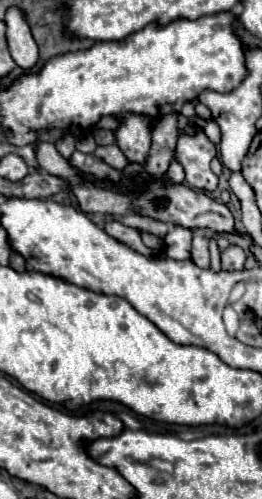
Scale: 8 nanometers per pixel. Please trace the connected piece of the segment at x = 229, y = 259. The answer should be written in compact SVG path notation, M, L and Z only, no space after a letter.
M230 245L226 251L222 251L222 269L224 271L242 271L244 261L246 261L246 253L236 245Z

